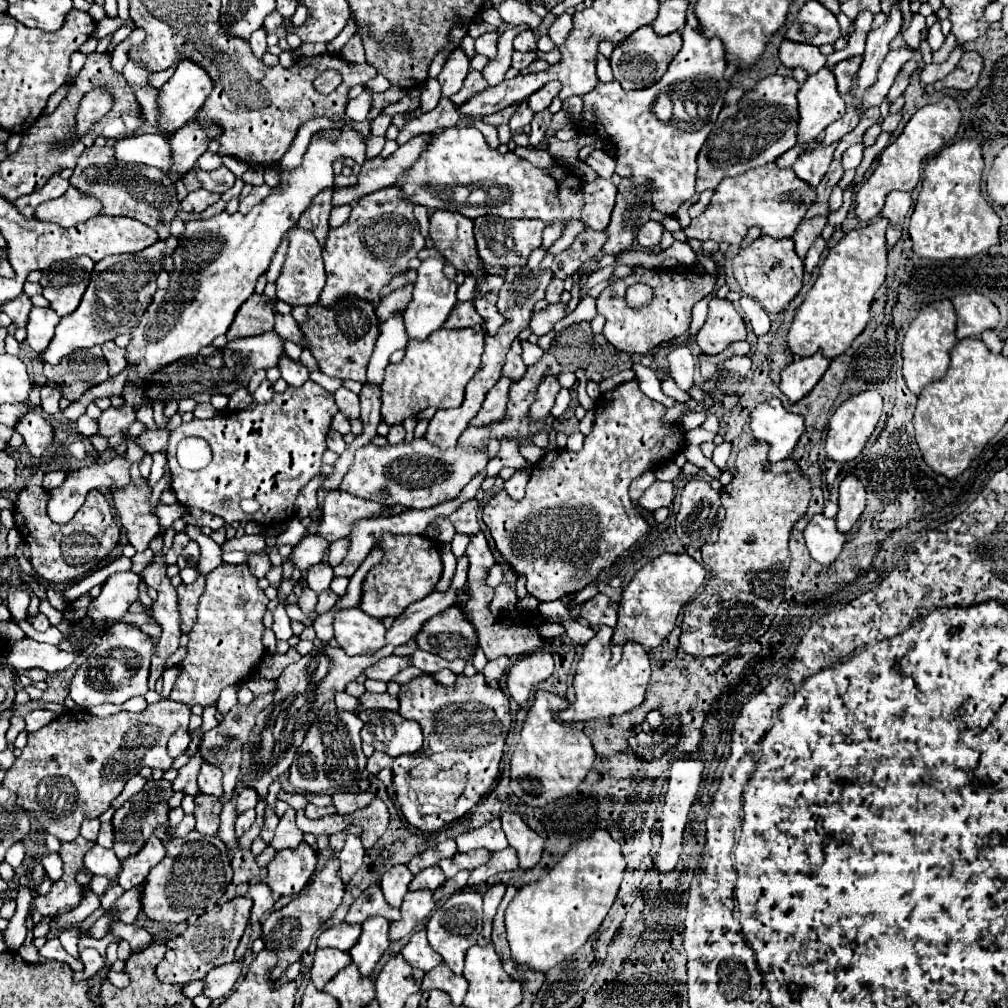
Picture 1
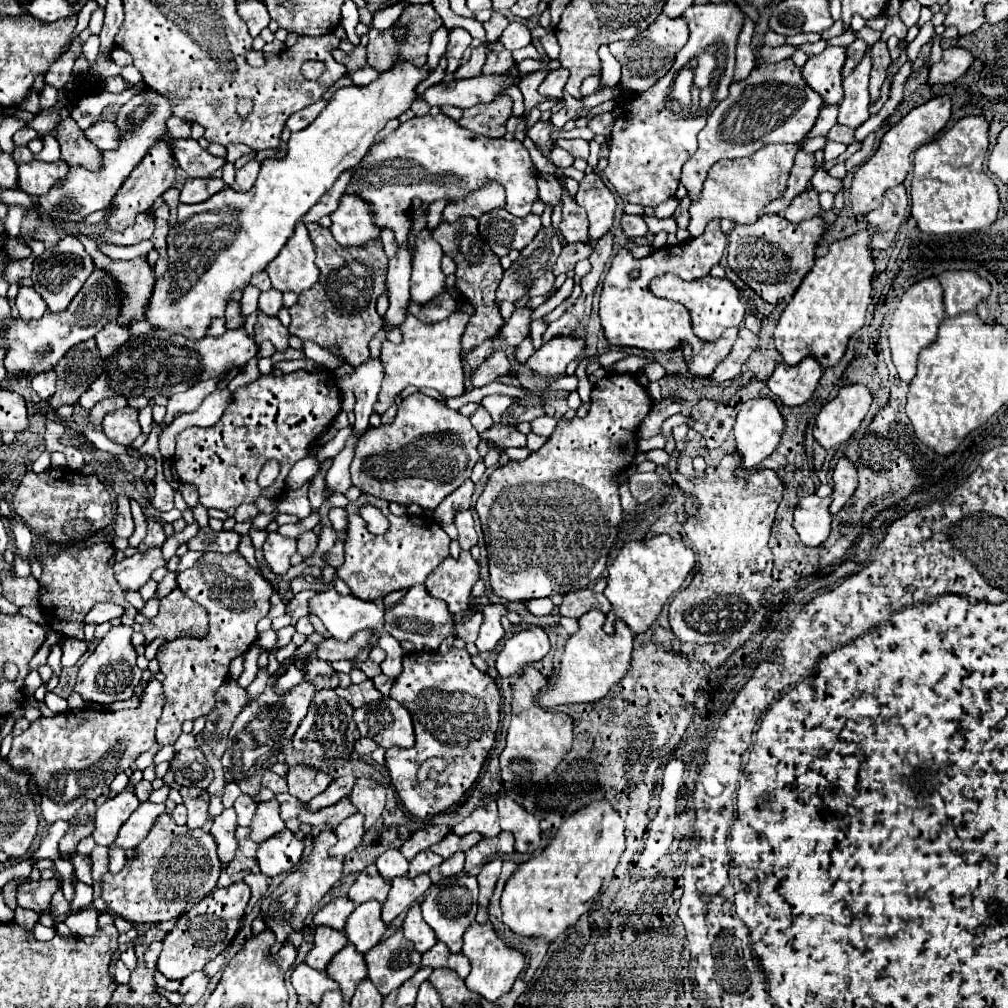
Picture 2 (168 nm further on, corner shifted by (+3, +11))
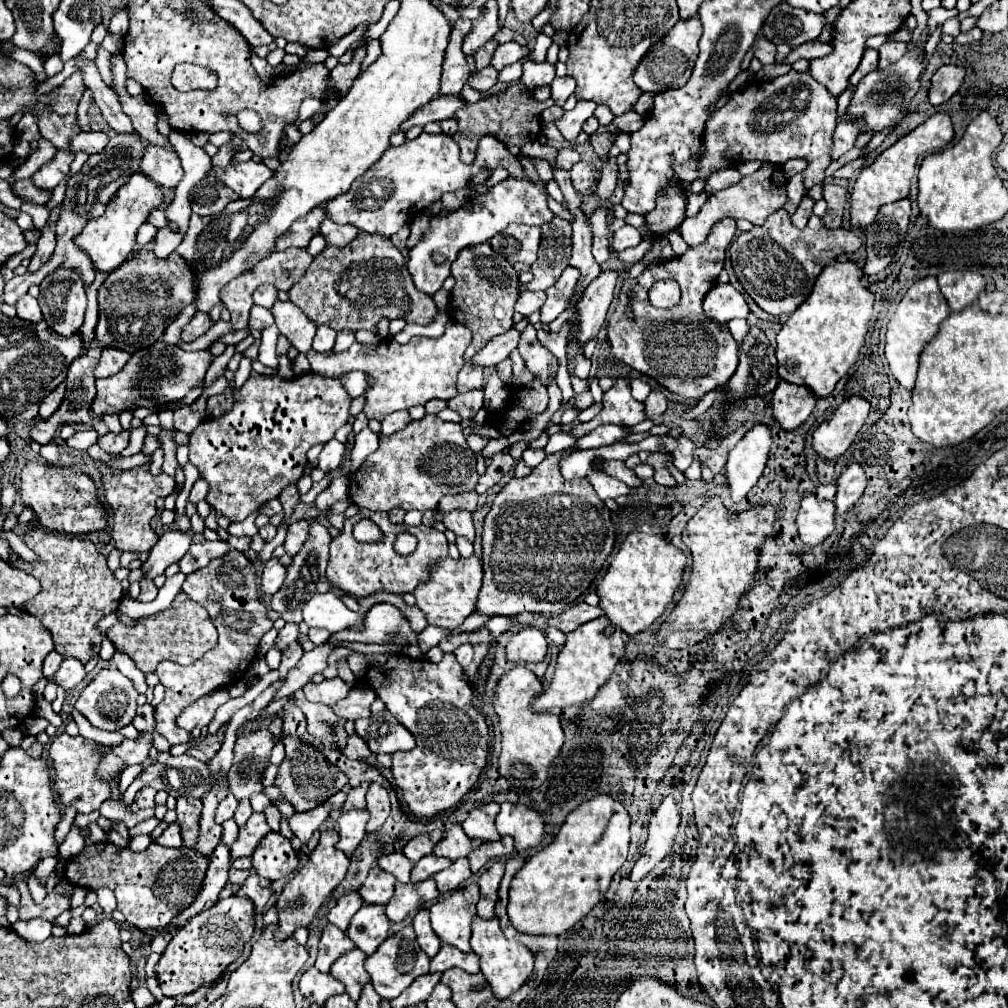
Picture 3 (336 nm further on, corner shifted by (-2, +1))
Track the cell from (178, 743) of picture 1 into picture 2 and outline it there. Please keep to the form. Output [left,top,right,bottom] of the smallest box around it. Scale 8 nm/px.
[157,552,273,746]

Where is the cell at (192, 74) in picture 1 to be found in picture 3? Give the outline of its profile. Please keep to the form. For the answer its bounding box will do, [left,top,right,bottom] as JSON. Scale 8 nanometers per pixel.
[4,134,144,304]

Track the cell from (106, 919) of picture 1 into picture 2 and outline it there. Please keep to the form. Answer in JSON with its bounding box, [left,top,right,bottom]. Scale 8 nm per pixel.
[65,908,97,936]

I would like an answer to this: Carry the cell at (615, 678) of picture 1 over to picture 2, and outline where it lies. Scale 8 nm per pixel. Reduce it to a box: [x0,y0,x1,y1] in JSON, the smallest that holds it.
[537,610,633,708]

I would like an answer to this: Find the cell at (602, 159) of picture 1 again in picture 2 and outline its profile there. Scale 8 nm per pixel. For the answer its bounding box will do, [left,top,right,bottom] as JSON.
[557,138,589,160]

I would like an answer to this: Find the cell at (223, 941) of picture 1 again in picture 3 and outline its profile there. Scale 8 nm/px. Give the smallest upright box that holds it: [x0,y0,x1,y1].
[156,894,254,996]

